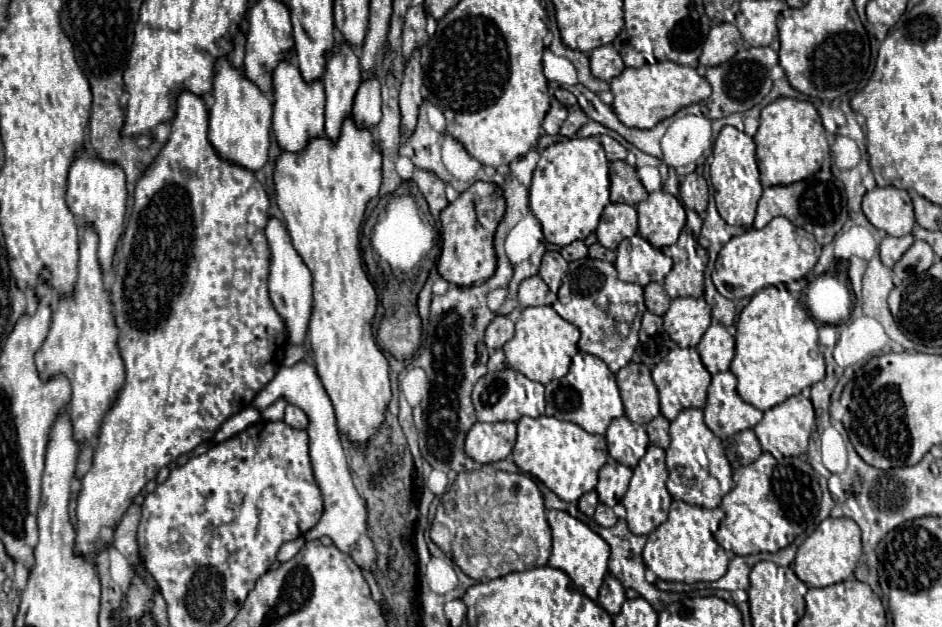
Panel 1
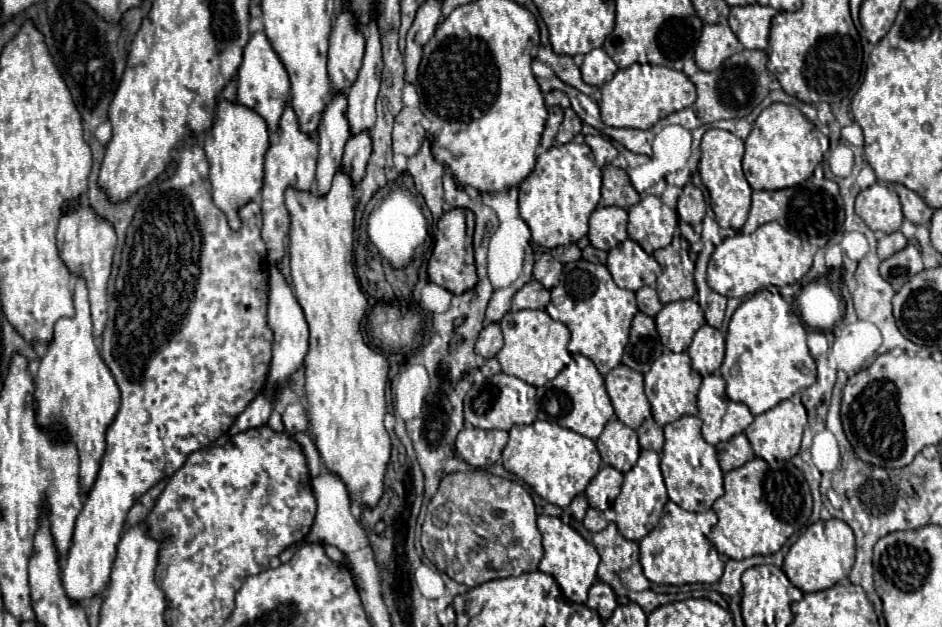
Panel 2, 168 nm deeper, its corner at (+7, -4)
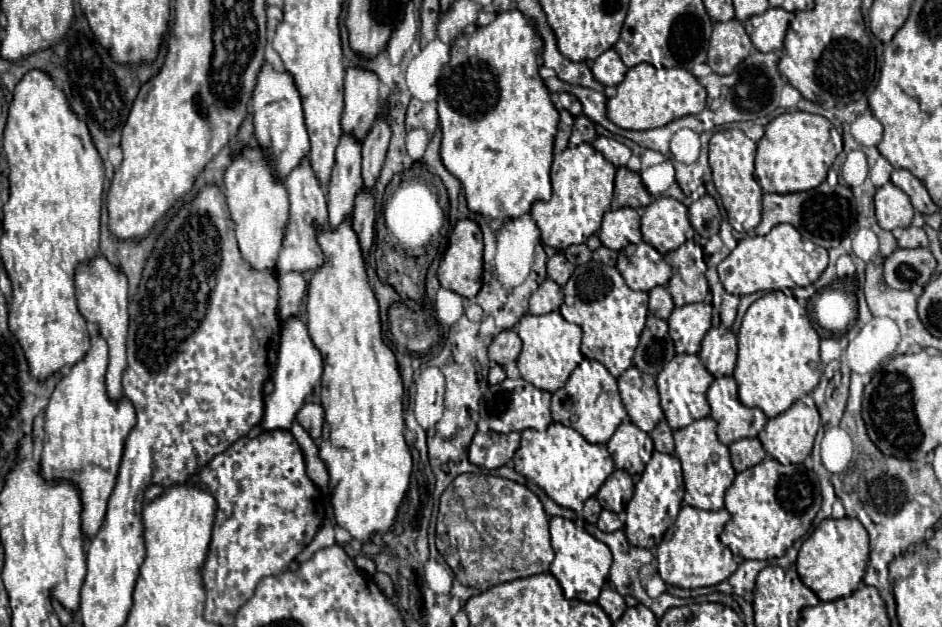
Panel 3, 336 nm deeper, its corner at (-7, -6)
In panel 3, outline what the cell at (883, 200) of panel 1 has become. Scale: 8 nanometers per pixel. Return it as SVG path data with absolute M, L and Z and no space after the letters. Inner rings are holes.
M892 182L878 188L874 196L876 206L876 218L880 228L894 230L894 228L908 228L914 216L914 208L910 204L910 198Z

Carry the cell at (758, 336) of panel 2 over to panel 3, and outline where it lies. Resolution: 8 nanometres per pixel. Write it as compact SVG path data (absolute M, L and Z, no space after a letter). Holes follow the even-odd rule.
M768 292L746 310L738 330L738 364L734 370L738 396L744 406L756 406L768 418L774 418L796 400L808 396L818 386L822 370L818 332L812 328L806 308L794 296Z

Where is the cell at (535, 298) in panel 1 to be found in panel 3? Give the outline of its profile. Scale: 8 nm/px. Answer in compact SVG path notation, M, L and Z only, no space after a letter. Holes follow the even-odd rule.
M546 278L546 282L542 282L542 286L538 286L538 290L530 296L528 312L532 315L548 314L560 308L560 304L564 302L564 294L562 288Z

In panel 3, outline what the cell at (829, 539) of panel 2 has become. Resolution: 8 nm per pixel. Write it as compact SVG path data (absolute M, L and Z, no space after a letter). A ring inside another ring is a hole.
M842 518L842 520L822 520L816 530L808 536L808 540L802 544L796 560L798 574L802 582L824 602L830 602L834 598L844 598L846 594L852 594L866 572L870 554L870 542L868 532L856 518Z

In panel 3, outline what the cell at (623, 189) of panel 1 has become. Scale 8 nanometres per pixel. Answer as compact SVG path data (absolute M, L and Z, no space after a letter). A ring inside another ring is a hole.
M620 166L615 175L614 196L610 209L618 208L644 208L652 202L652 196L642 184L642 178L638 172L628 170L626 166Z

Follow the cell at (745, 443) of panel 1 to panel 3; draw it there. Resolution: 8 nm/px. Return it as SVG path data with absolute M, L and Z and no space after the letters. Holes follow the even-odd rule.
M744 438L744 440L732 442L728 448L730 448L732 466L736 472L744 472L746 468L750 468L766 458L766 452L758 438Z

